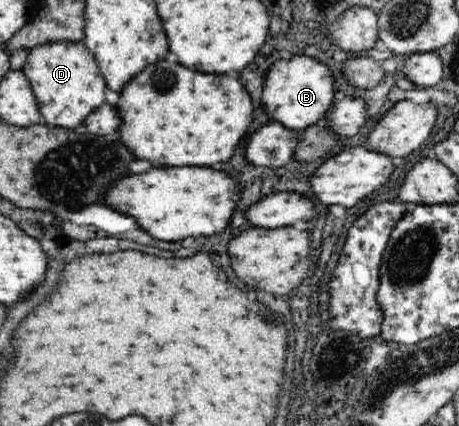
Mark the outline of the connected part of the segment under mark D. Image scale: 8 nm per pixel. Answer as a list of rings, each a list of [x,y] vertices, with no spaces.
[[[58,41],[54,44],[38,45],[28,50],[28,55],[21,68],[30,82],[40,114],[48,124],[74,128],[84,124],[90,112],[102,106],[106,82],[94,60],[94,56],[83,42]]]

